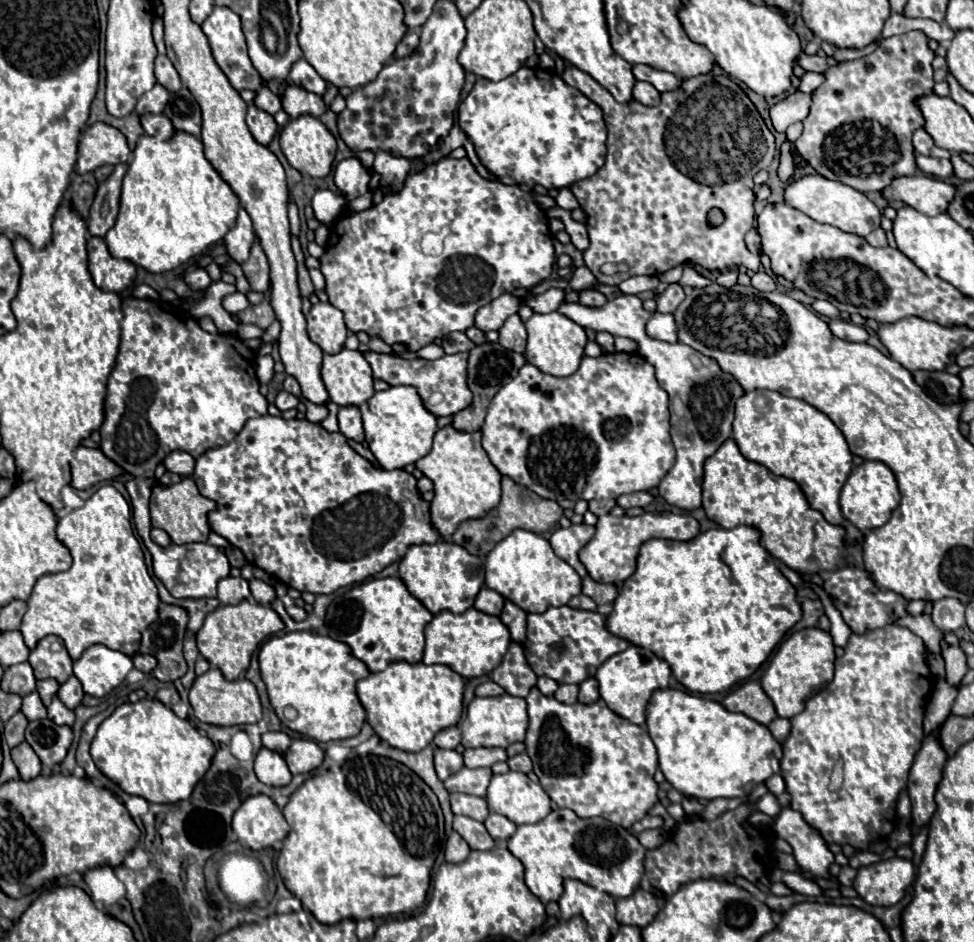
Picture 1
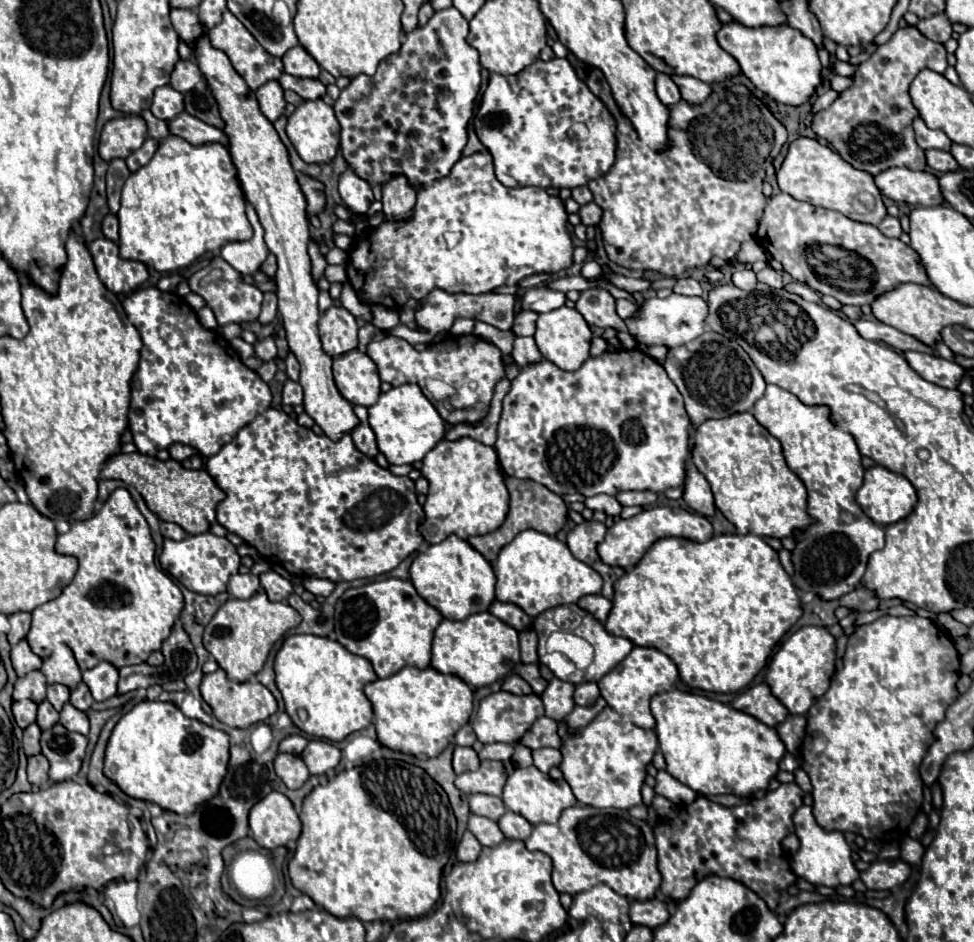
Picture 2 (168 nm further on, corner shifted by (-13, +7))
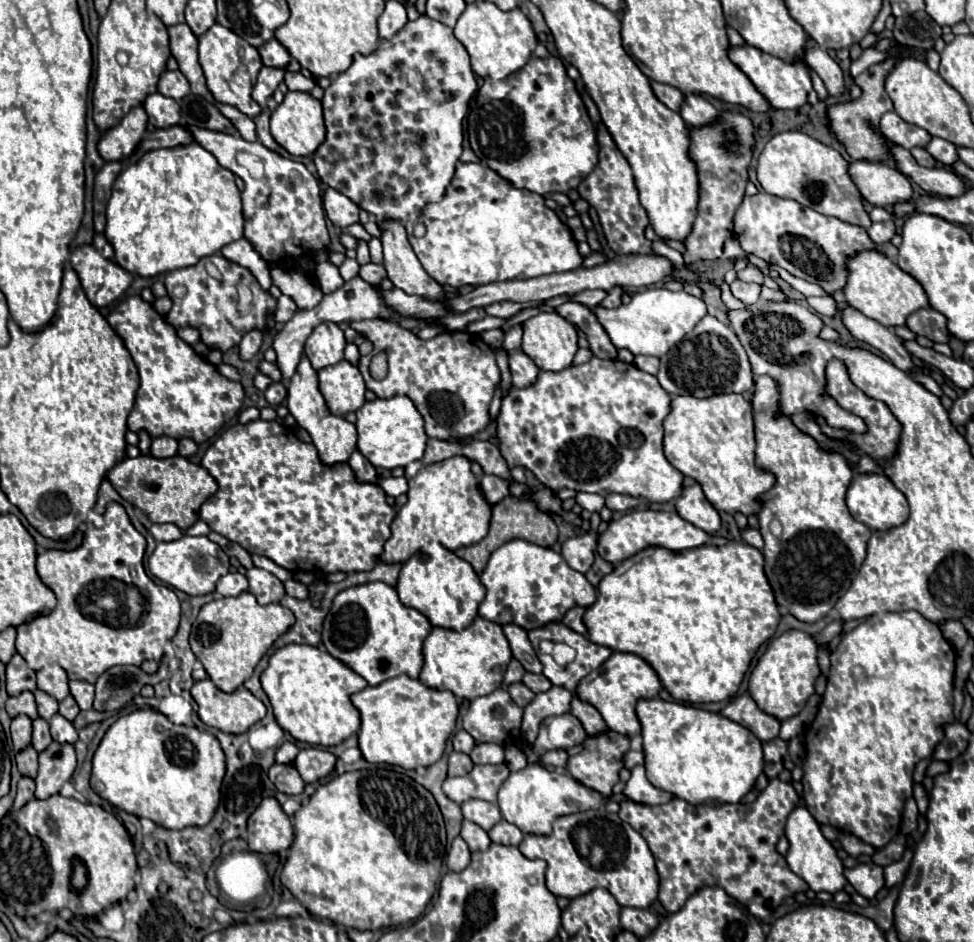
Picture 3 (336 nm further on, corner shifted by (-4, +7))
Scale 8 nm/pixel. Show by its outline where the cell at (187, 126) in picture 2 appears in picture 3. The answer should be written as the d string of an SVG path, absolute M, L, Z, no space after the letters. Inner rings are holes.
M188 126L188 132L192 132L194 140L212 152L220 166L232 170L236 176L244 180L244 192L242 192L242 212L244 212L244 236L256 246L256 250L262 254L262 258L270 266L284 266L292 264L296 258L310 254L316 260L316 284L322 288L324 294L336 292L340 284L344 284L344 278L340 276L338 268L332 266L326 260L328 252L328 230L324 224L324 210L322 210L322 194L318 180L310 174L310 170L296 160L282 158L280 154L264 148L260 142L246 142L238 134L224 134L224 132L212 132L208 128L196 128ZM238 152L254 154L264 164L264 176L252 178L246 168L242 168L236 162Z

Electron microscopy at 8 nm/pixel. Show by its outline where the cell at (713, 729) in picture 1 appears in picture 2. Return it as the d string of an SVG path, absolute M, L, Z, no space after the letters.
M677 688L657 694L651 698L651 714L657 722L655 734L659 750L667 762L665 770L703 796L747 796L765 790L785 754L785 746L775 728L701 694L681 692Z

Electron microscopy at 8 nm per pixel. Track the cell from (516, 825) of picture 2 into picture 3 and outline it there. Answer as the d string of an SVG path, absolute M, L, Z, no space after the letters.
M500 820L496 826L492 826L488 836L496 844L512 844L512 846L518 846L524 838L522 830L516 824L510 824L506 820Z

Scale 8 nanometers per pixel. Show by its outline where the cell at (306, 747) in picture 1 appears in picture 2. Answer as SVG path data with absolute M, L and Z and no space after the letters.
M309 740L301 758L313 776L321 776L339 764L341 750L325 740Z

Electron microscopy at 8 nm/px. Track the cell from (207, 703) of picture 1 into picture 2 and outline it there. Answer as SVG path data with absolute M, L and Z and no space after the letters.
M221 668L213 674L203 676L201 696L211 706L215 718L231 728L249 728L251 724L257 724L277 712L277 702L275 702L273 694L263 684L259 684L259 682L243 682L243 684L229 682Z

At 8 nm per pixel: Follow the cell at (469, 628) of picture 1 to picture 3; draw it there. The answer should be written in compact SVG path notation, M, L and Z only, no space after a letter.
M480 616L460 632L438 626L432 628L428 638L424 640L422 652L424 666L420 672L420 680L430 688L450 690L458 698L468 700L494 692L498 684L502 684L506 666L512 660L512 650L508 646L506 636L502 634L502 626Z

